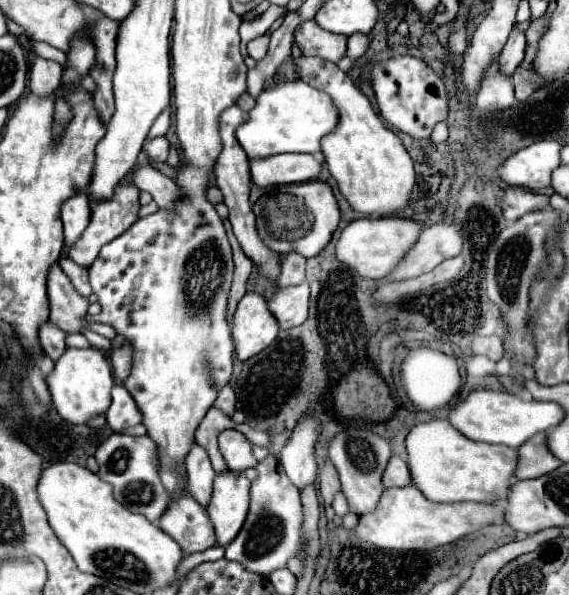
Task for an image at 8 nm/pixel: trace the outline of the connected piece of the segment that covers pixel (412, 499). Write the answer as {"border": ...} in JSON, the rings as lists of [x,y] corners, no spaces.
{"border":[[[415,486],[389,488],[383,492],[379,506],[369,516],[361,516],[357,526],[357,536],[371,542],[377,548],[389,550],[413,550],[413,548],[437,548],[459,540],[471,532],[477,532],[485,526],[505,522],[505,508],[493,504],[475,504],[475,502],[457,502],[457,504],[439,504],[427,500],[421,490]]]}

